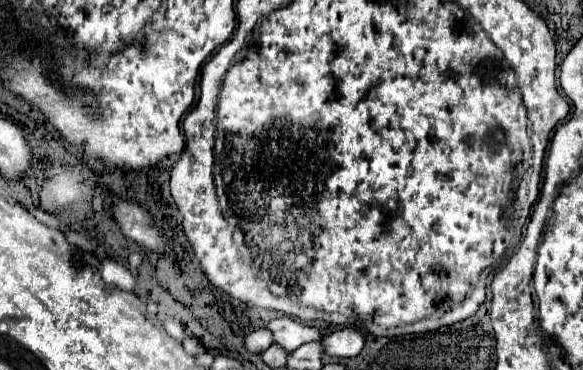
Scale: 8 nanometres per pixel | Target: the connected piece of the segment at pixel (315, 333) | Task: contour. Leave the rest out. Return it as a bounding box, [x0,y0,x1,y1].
[266,316,322,352]

